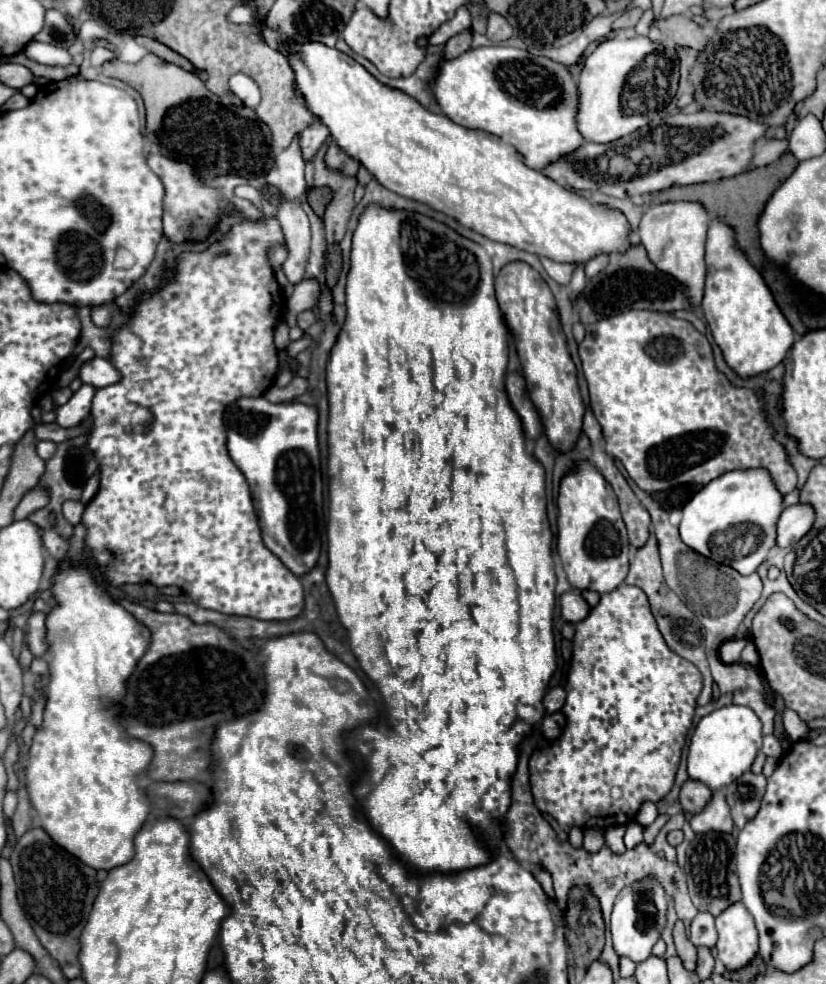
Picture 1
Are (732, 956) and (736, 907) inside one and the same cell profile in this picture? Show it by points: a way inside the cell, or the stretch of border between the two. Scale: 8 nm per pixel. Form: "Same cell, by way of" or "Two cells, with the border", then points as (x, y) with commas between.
Same cell, by way of (736, 949)

